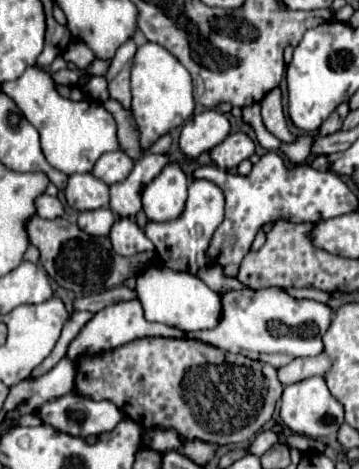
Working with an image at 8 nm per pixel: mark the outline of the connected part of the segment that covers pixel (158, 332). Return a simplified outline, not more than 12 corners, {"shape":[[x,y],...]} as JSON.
{"shape":[[138,299],[110,305],[82,327],[66,357],[106,353],[140,337],[184,337],[146,321]]}

